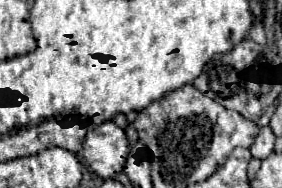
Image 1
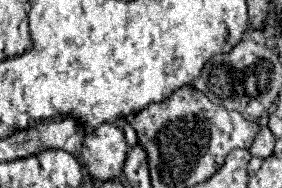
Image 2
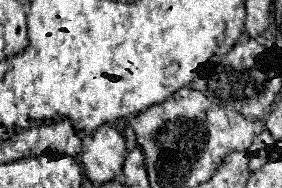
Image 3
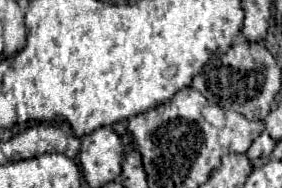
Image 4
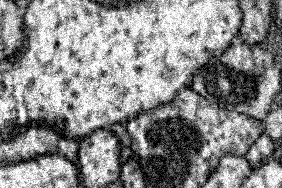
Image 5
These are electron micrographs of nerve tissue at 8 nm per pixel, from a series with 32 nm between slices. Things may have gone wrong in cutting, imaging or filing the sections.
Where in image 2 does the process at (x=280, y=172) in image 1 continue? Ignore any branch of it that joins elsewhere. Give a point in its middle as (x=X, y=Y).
(x=272, y=179)

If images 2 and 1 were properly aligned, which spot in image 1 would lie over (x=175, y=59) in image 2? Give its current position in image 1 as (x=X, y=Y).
(x=175, y=59)

